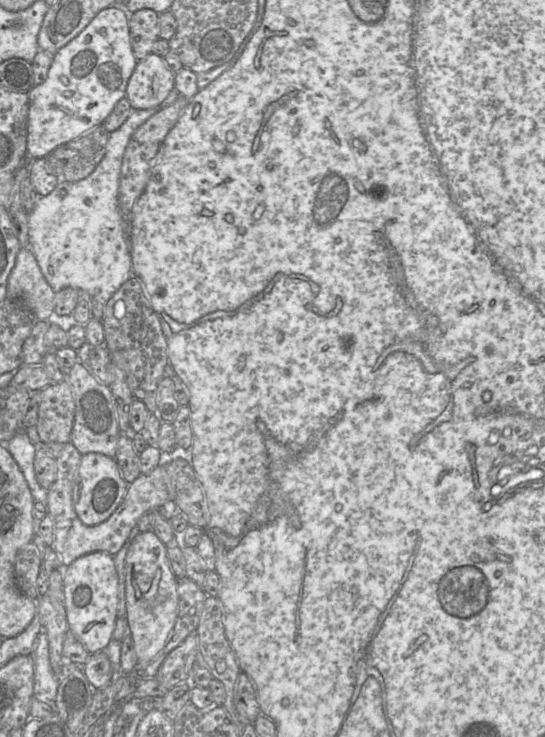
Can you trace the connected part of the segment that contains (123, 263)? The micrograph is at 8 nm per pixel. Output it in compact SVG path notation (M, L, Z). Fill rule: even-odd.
M177 90L152 109L133 109L127 120L110 133L105 155L95 170L78 182L59 182L47 196L39 197L33 211L28 214L29 249L33 252L40 270L54 292L72 287L90 294L105 305L118 289L134 274L130 254L130 223L121 214L118 204L118 188L123 155L133 133L160 109L179 97Z

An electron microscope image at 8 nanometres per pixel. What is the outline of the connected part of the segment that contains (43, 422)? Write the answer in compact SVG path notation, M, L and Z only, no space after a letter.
M67 381L52 383L40 391L30 393L38 393L40 396L38 420L36 424L40 441L43 443L70 442L74 423L75 401L69 383Z

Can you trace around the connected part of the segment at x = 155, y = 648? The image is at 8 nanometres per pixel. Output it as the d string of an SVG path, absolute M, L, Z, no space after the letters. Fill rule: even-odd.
M153 531L140 532L133 539L125 558L125 616L138 663L149 663L168 641L178 614L177 579L171 570L165 544Z

